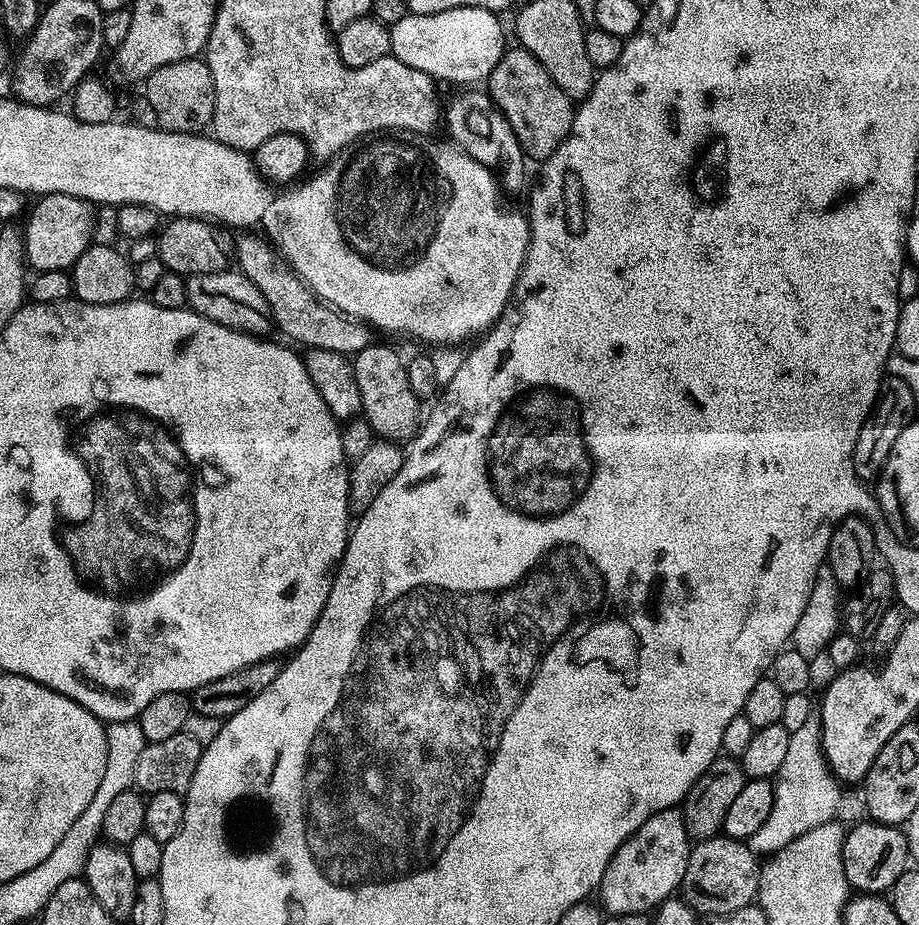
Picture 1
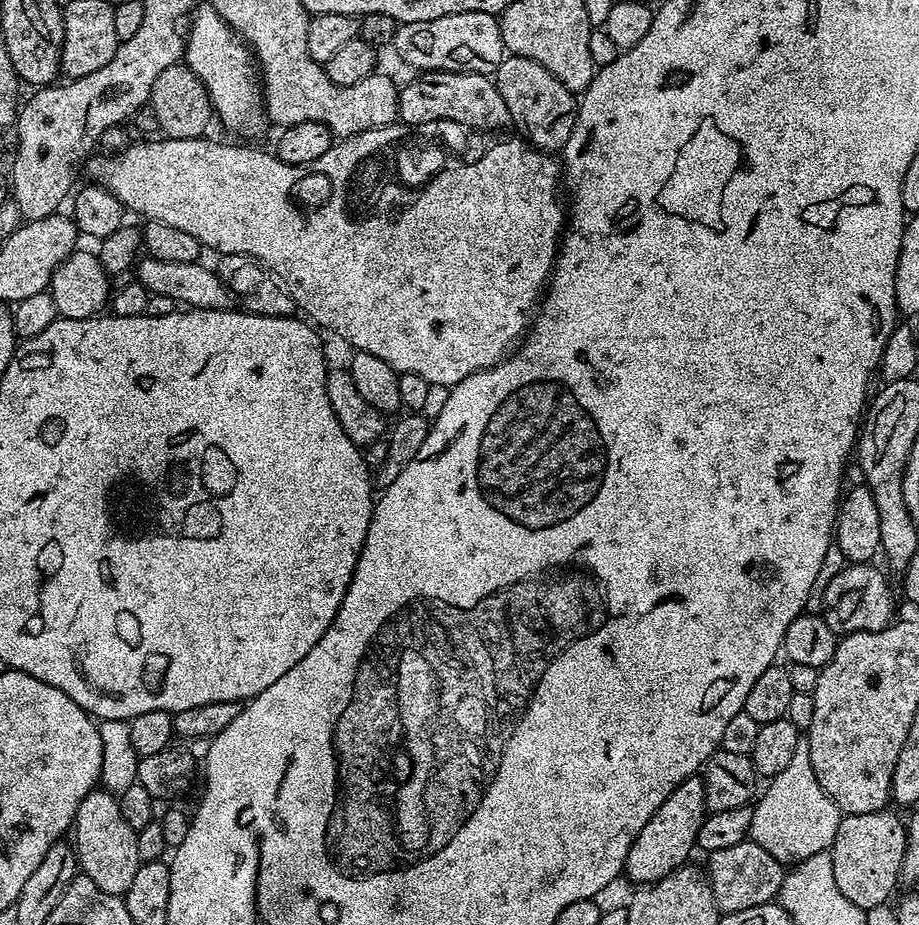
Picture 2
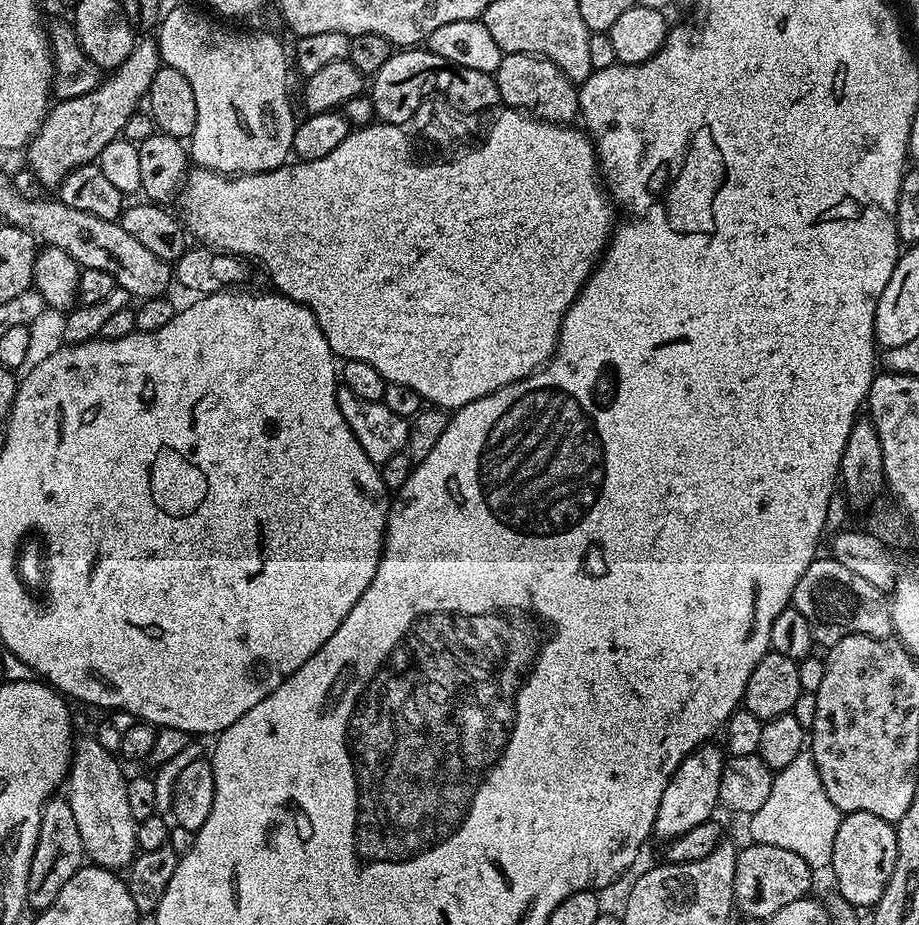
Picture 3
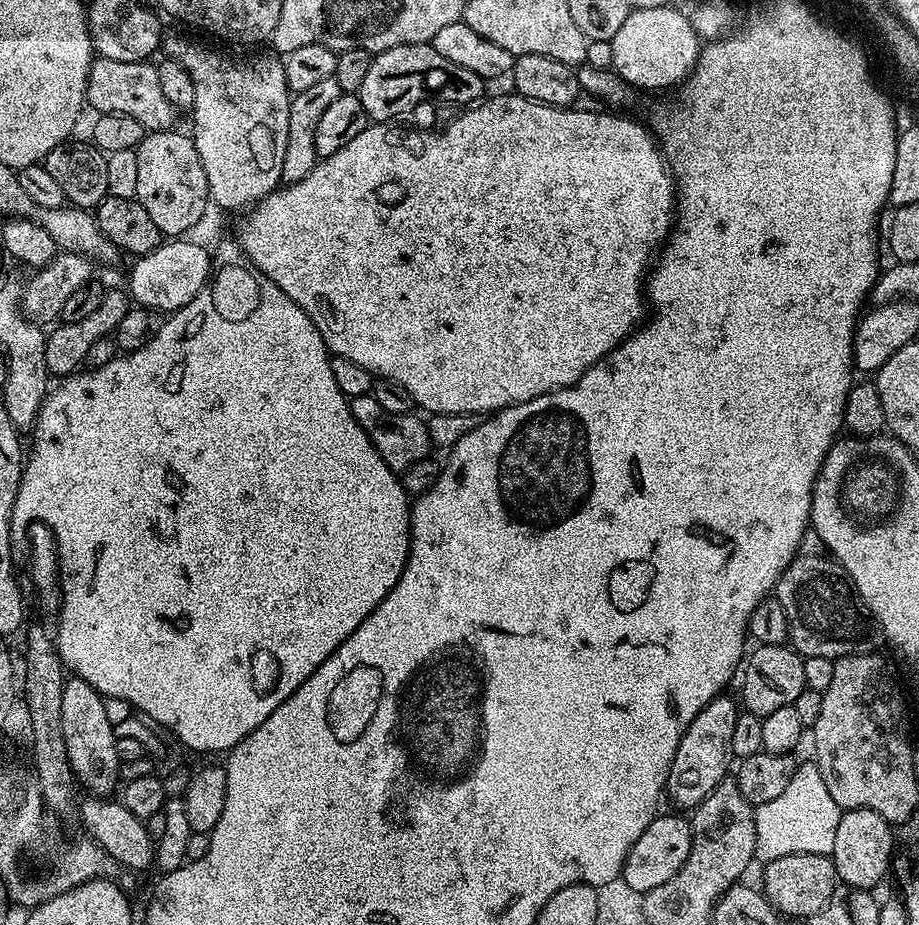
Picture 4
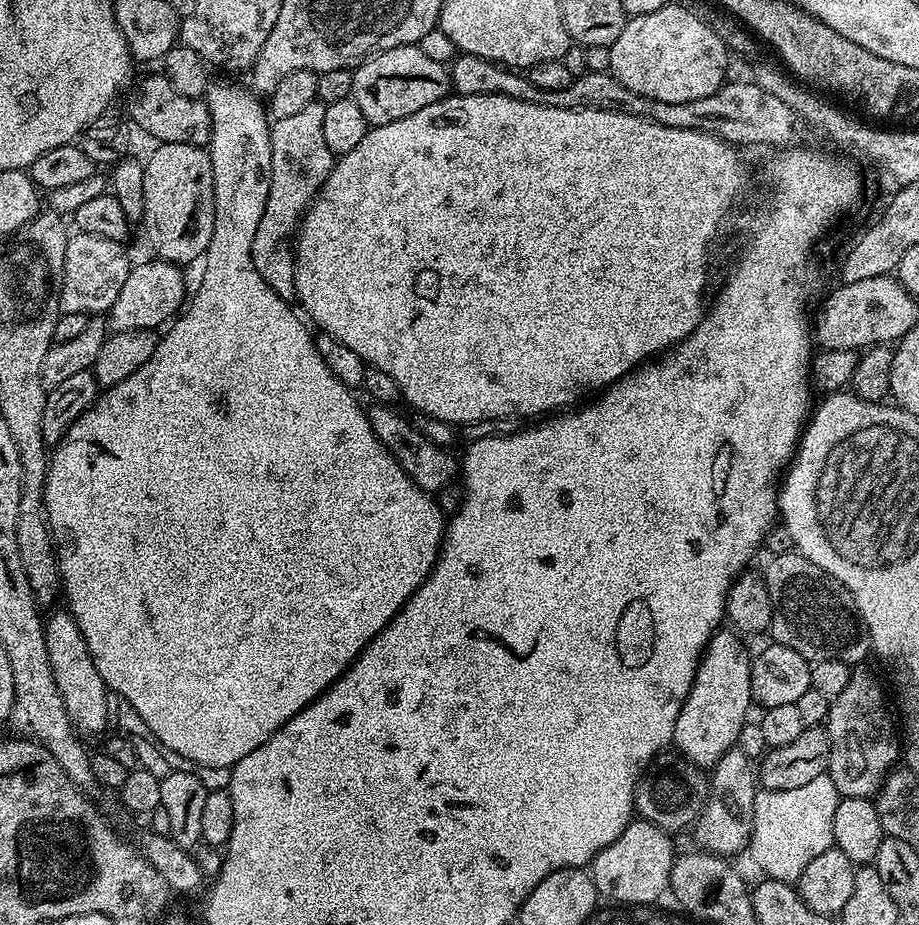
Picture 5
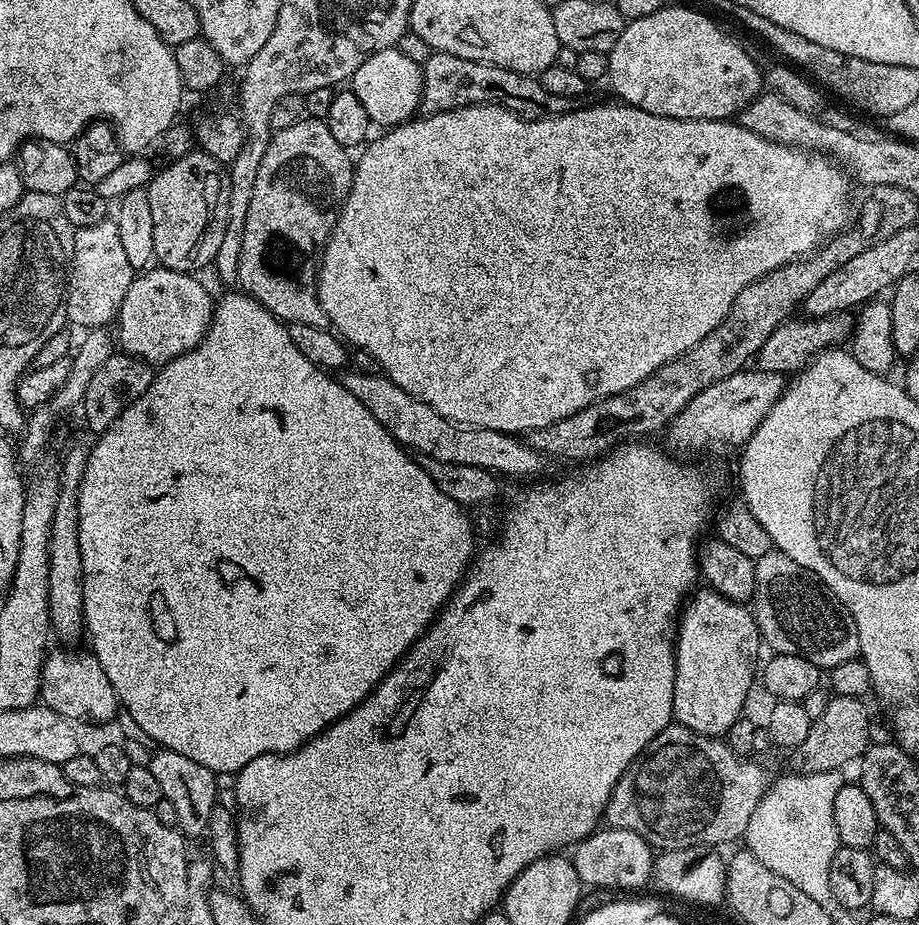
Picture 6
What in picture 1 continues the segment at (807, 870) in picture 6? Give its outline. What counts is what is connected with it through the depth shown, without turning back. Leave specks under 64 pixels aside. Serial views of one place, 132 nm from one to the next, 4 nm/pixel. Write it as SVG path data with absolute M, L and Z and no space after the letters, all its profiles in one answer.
M813 718L806 722L806 726L791 734L790 750L786 750L782 770L774 780L774 806L770 810L770 818L762 822L758 834L754 834L750 841L752 851L757 854L771 854L782 850L796 838L802 838L802 834L829 823L835 817L832 815L840 804L841 785L829 772L824 753L820 750L819 719Z

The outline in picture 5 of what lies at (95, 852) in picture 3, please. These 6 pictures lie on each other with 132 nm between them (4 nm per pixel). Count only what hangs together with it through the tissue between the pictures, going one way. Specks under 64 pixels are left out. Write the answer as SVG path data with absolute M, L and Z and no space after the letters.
M53 611L53 616L44 620L46 654L50 654L50 670L54 674L54 682L58 682L58 694L62 694L62 702L66 702L72 727L81 737L96 736L108 724L110 689L105 684L102 674L98 674L98 666L94 666L94 658L86 646L86 638L77 626L76 619L71 611L63 611Z

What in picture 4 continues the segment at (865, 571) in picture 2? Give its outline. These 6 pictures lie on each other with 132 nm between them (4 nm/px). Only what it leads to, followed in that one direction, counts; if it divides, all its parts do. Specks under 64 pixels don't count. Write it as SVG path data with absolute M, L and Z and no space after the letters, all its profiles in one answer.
M797 555L796 559L789 564L788 569L780 575L780 580L774 589L774 598L782 606L782 610L786 610L788 640L791 647L803 657L830 658L835 661L846 655L866 655L875 653L884 640L884 629L872 617L864 601L857 596L847 572L827 555Z

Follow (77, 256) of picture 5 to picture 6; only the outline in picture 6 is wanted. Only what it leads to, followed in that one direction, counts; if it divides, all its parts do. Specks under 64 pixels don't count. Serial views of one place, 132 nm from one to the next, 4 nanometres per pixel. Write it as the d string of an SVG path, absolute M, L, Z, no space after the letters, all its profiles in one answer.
M109 218L94 226L75 229L70 240L70 291L64 297L64 311L80 330L111 325L120 315L122 298L130 290L134 270L122 250L115 219Z

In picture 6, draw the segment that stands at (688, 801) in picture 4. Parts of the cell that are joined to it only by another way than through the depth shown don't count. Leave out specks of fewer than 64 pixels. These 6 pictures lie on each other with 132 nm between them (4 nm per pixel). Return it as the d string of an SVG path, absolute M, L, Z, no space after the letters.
M708 586L693 591L678 617L678 631L676 633L676 677L674 678L674 698L672 699L672 715L675 723L686 726L690 730L694 730L703 736L720 738L727 734L730 726L734 726L734 722L741 719L743 712L740 711L743 710L744 703L748 700L748 691L752 688L752 675L754 675L755 672L757 675L758 672L758 661L761 659L760 648L762 649L762 637L760 628L756 625L756 618L751 607L739 604L733 600L727 600L722 594L718 594Z

